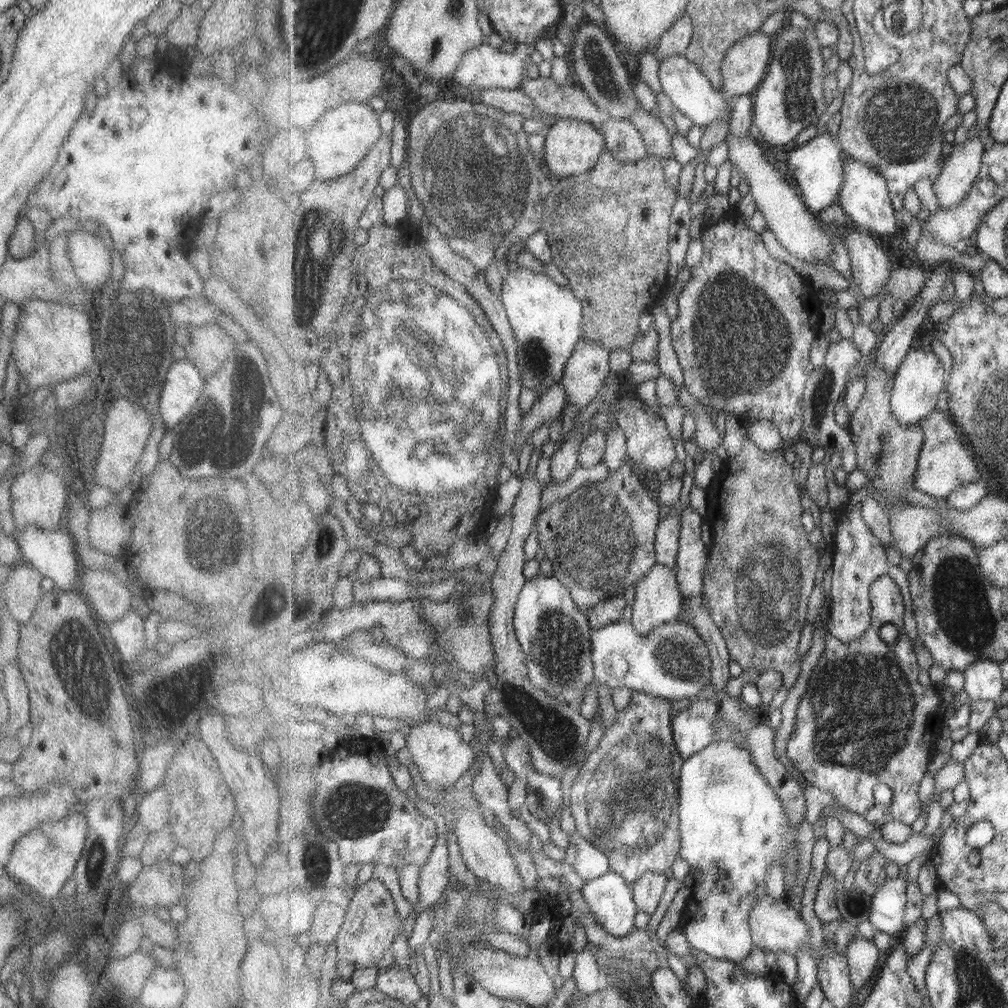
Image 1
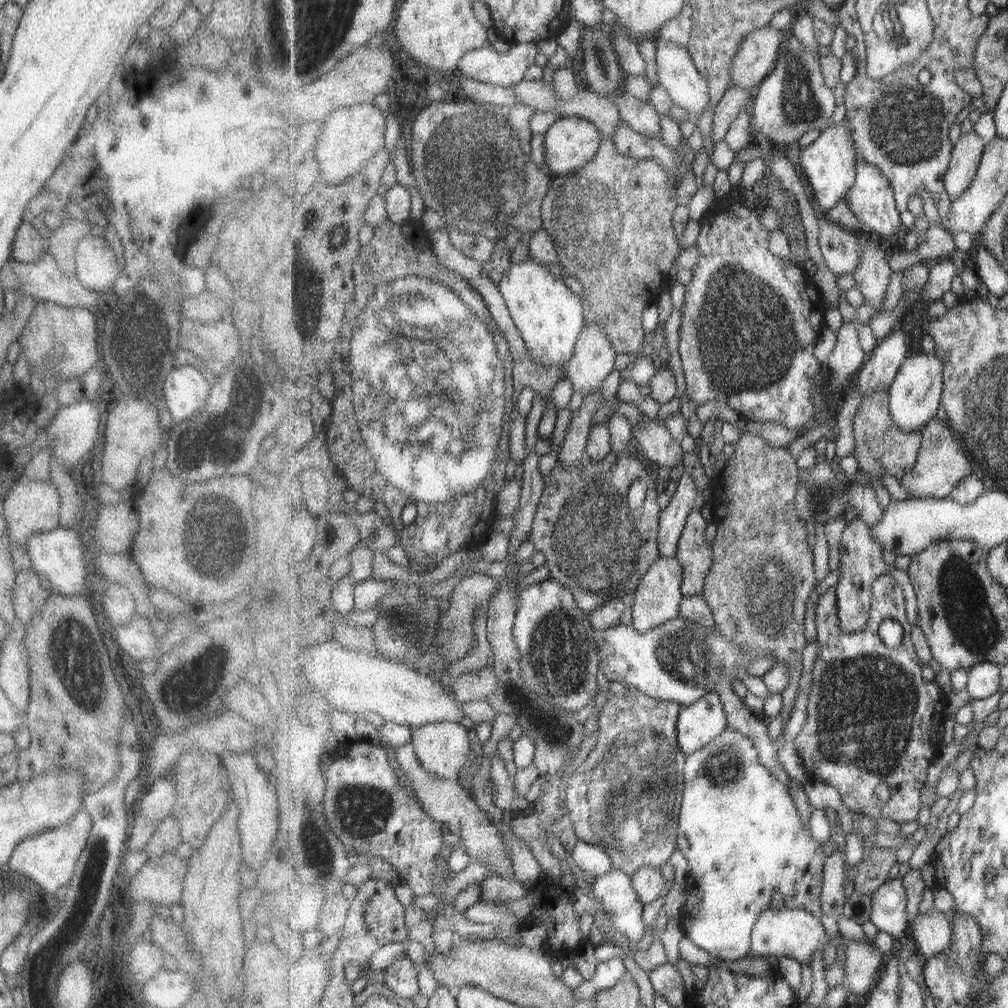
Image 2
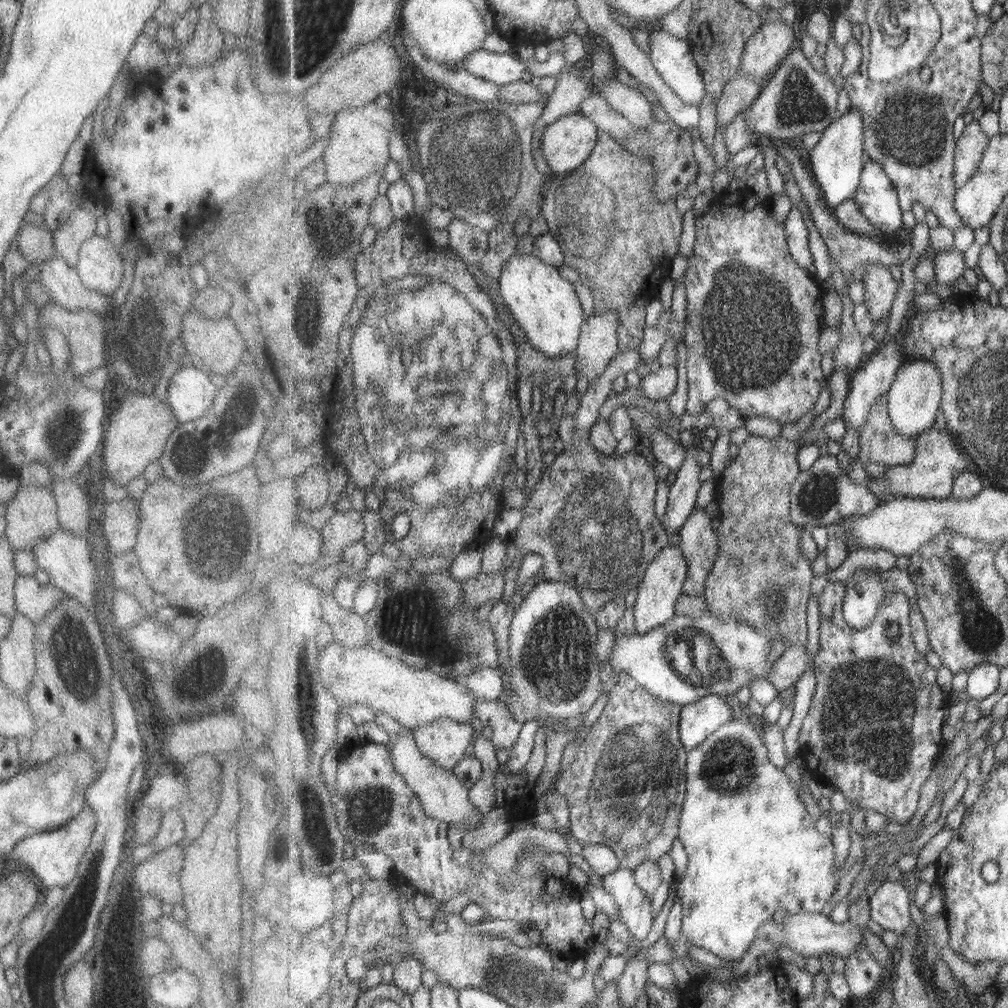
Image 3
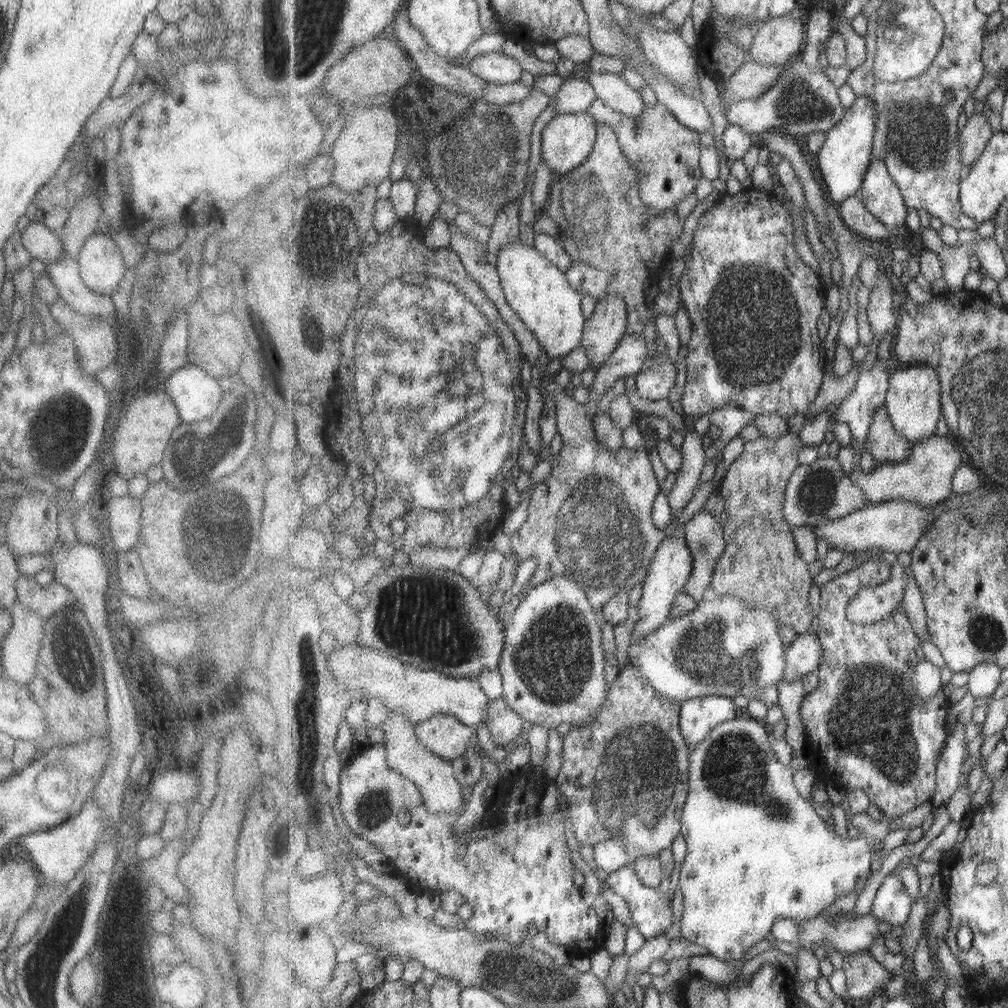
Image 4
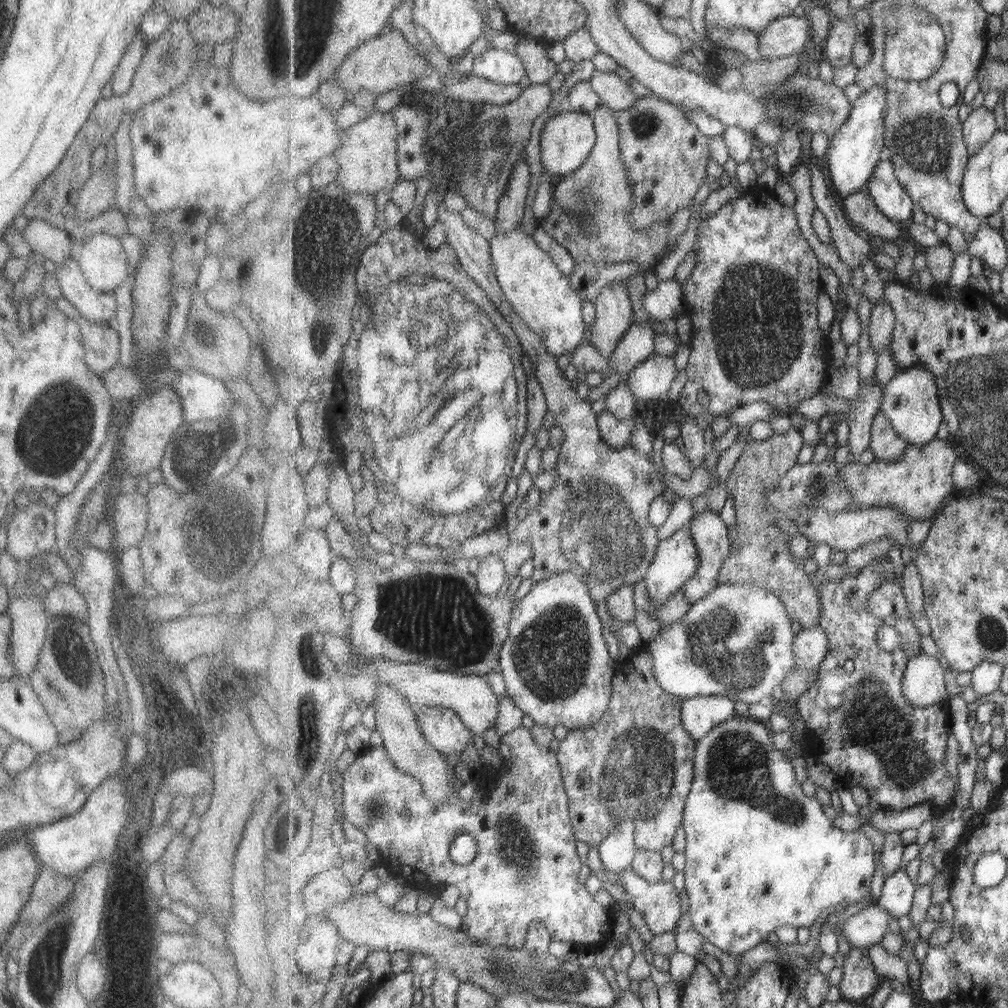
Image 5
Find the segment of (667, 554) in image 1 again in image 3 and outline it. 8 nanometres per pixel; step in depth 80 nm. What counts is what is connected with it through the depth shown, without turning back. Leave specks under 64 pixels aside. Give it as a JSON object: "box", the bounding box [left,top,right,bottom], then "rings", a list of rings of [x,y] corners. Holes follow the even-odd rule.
{"box":[661,444,703,533],"rings":[[[691,444],[686,449],[686,460],[671,485],[668,509],[661,520],[668,533],[680,532],[687,519],[697,510],[698,494],[703,485],[700,479],[700,453],[700,445]]]}

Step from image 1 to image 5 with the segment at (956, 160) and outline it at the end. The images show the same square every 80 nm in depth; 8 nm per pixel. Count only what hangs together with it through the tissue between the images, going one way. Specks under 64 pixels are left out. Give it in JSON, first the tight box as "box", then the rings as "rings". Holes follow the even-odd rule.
{"box":[964,106,998,156],"rings":[[[985,106],[977,107],[964,121],[967,151],[973,156],[994,137],[998,131],[997,116]]]}

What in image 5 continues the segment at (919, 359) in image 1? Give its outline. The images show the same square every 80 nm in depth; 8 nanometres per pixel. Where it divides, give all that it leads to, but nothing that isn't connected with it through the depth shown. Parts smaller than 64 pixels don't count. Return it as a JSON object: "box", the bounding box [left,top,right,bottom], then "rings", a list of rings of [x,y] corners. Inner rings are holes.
{"box":[881,367,944,446],"rings":[[[919,367],[901,369],[889,384],[884,386],[881,411],[891,419],[894,429],[910,445],[925,446],[937,439],[937,430],[943,424],[944,414],[940,402],[936,376]]]}

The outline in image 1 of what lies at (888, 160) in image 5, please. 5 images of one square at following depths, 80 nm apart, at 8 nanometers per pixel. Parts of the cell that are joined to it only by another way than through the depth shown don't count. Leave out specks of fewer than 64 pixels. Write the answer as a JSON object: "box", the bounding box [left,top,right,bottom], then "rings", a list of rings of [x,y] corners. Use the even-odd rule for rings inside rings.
{"box":[838,155,897,238],"rings":[[[847,155],[847,182],[838,204],[850,217],[852,223],[876,234],[879,238],[895,234],[897,216],[891,199],[890,184],[875,168]]]}

